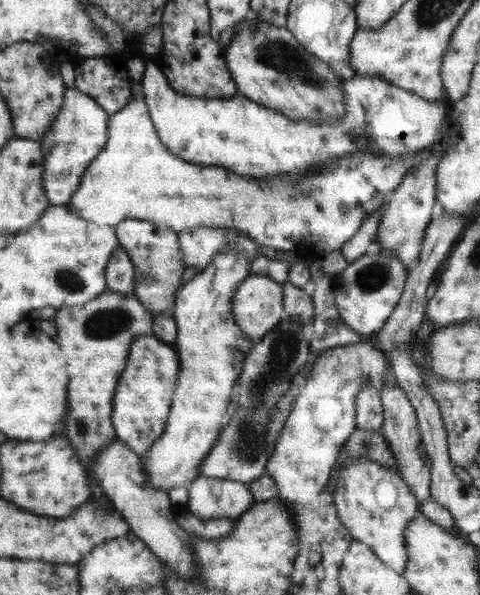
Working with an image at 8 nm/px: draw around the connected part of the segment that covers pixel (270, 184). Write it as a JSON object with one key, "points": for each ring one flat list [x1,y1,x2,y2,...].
{"points":[[133,83,132,99,126,103,126,107,109,116,106,146,86,168,67,206,72,215,100,227,116,228,126,219,140,219,170,228,176,233,196,227,232,228,246,233,259,244,276,250,294,251,301,258,313,258,326,249,342,247,362,227,372,210,383,207,406,172,414,164,432,157,434,145,424,148,412,158,388,158,364,149,317,165,299,177,262,180,249,175,235,175,223,167,196,165,171,155,161,143,150,119,141,83]]}

